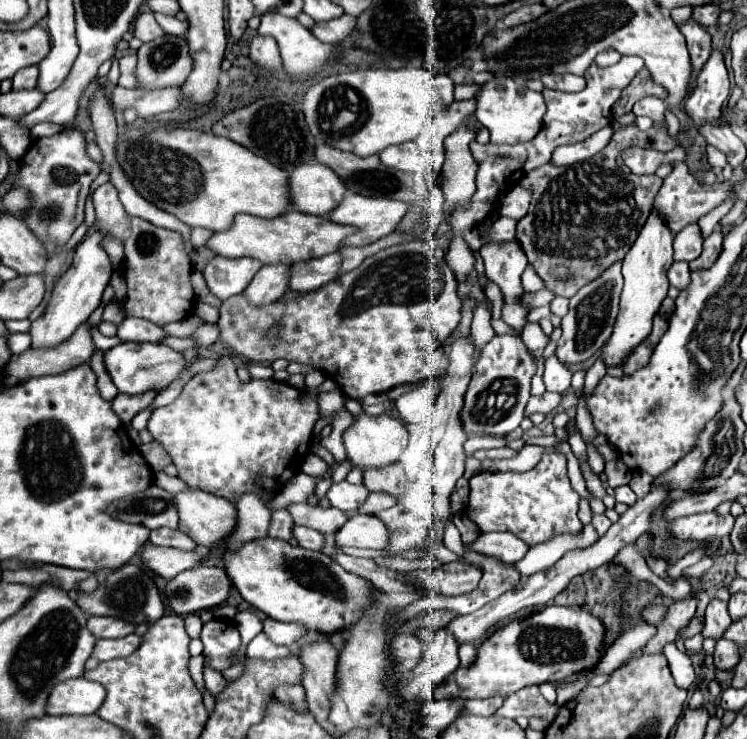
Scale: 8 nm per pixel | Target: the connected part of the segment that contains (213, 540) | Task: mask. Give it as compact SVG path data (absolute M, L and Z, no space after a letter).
M189 490L189 492L179 492L177 496L177 506L179 506L179 530L187 534L197 546L205 546L209 550L217 548L223 540L231 536L231 532L237 526L237 508L219 496L201 492L201 490Z

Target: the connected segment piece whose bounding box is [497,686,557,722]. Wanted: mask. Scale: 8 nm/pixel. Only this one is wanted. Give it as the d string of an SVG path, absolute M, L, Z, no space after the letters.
M537 686L523 688L521 692L515 692L513 696L507 696L503 706L497 710L497 716L501 718L531 718L531 716L545 716L549 722L553 722L553 716L557 714L557 706L551 706L541 694Z

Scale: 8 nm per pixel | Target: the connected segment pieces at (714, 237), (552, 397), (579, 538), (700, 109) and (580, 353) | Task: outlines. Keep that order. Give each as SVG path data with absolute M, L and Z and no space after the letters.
M713 232L709 238L705 238L701 256L699 256L697 260L689 262L691 270L709 268L709 264L713 264L713 260L717 260L717 256L721 254L721 244L723 244L723 234L721 234L721 232Z
M541 394L541 396L531 396L531 400L527 402L527 408L525 408L525 416L531 416L535 412L543 412L543 414L549 414L555 406L559 404L559 394Z
M591 524L583 526L583 530L579 534L559 534L553 536L547 542L541 542L537 546L533 546L523 560L517 562L517 570L523 576L535 574L535 572L545 572L549 570L559 558L563 558L569 550L575 548L587 548L591 544L595 544L599 538L599 534L595 532L595 528Z
M713 50L709 60L703 64L697 86L689 100L685 100L685 108L693 124L699 128L705 120L713 120L721 116L721 108L729 98L729 74L723 62L723 54Z
M613 264L609 270L605 270L597 280L585 284L569 304L569 314L561 322L563 336L557 342L555 358L561 364L581 364L595 356L601 346L607 342L609 334L613 332L615 318L619 314L619 296L623 288L623 276L621 276L621 264Z

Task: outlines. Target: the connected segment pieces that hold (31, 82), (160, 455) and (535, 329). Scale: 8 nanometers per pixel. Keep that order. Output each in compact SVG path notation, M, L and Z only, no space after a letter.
M33 66L33 68L25 68L25 70L17 72L17 74L13 76L13 90L35 88L35 84L37 84L37 74L39 74L37 66Z
M151 442L151 444L143 444L139 446L141 454L145 454L145 460L149 462L149 466L155 472L161 472L165 466L171 464L171 456L165 452L165 448L159 442Z
M527 322L527 324L523 326L521 338L525 340L525 346L527 346L529 350L543 350L543 348L549 344L549 338L543 334L541 326L539 326L539 324L531 324L531 322Z

